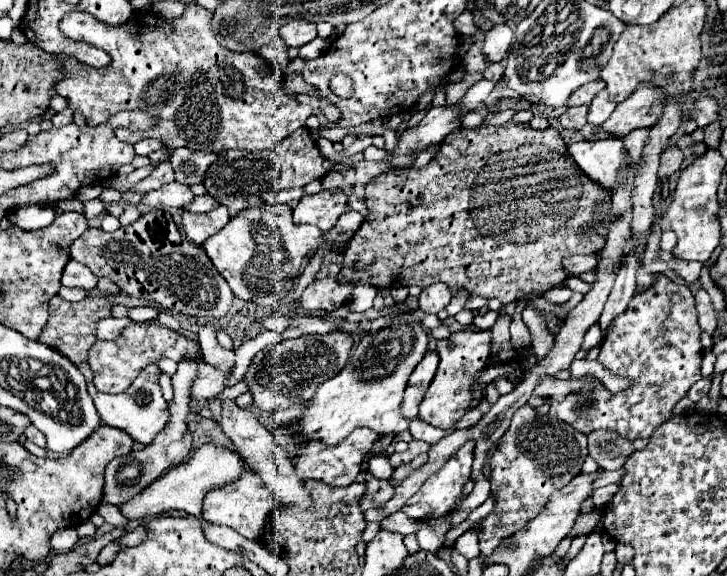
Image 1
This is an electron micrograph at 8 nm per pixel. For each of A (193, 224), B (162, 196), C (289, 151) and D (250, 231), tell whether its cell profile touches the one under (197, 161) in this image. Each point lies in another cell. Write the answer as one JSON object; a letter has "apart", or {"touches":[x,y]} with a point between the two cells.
{"A":"apart","B":{"touches":[182,183]},"C":{"touches":[209,167]},"D":"apart"}

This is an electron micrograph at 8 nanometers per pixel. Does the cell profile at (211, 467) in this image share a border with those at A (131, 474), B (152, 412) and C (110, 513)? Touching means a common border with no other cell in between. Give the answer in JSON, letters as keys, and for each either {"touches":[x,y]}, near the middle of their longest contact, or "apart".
{"A":{"touches":[142,489]},"B":"apart","C":{"touches":[122,513]}}

